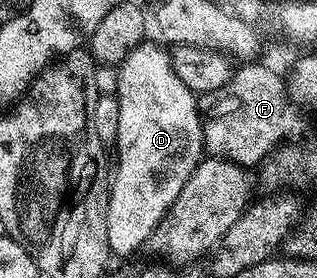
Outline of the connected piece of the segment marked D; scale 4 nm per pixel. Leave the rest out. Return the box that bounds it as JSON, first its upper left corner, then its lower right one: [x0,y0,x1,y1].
[107,40,205,259]

